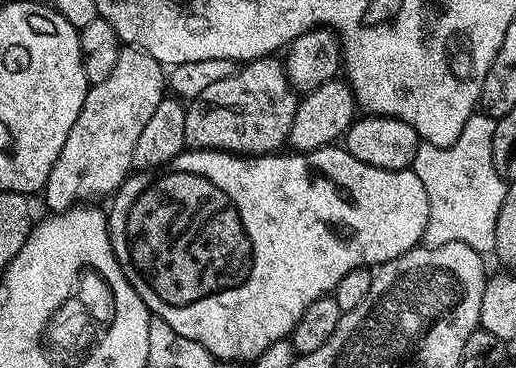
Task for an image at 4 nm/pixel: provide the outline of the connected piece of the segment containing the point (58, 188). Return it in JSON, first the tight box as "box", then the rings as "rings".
{"box":[43,47,166,213],"rings":[[[122,47],[119,62],[115,62],[115,70],[111,70],[103,82],[92,85],[83,102],[83,110],[79,110],[79,118],[75,118],[75,126],[71,126],[71,134],[67,134],[67,142],[63,142],[63,150],[59,150],[59,158],[55,158],[55,166],[51,166],[51,174],[43,189],[45,204],[50,213],[65,212],[68,208],[76,208],[82,202],[89,202],[92,196],[112,197],[117,189],[129,179],[133,168],[135,142],[139,142],[139,134],[143,126],[155,114],[155,106],[166,99],[166,69],[151,54],[139,47]]]}

